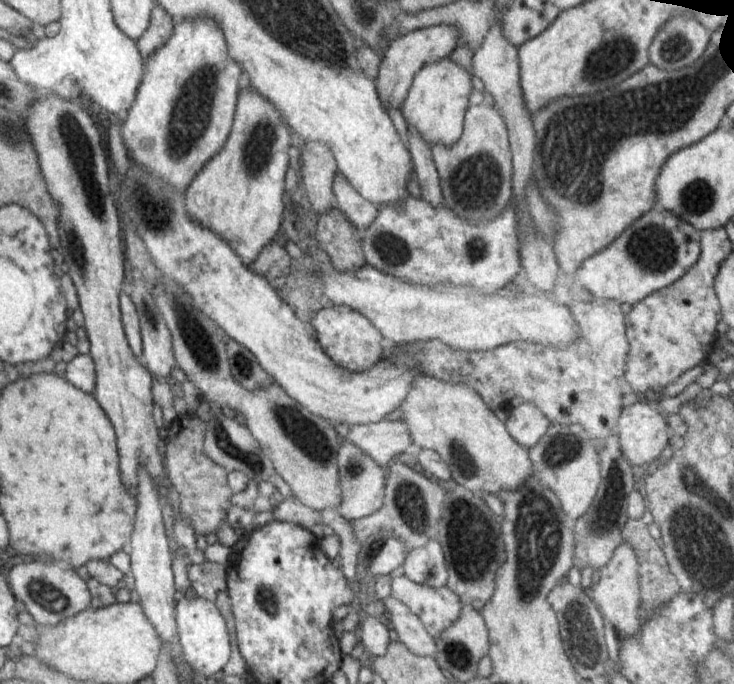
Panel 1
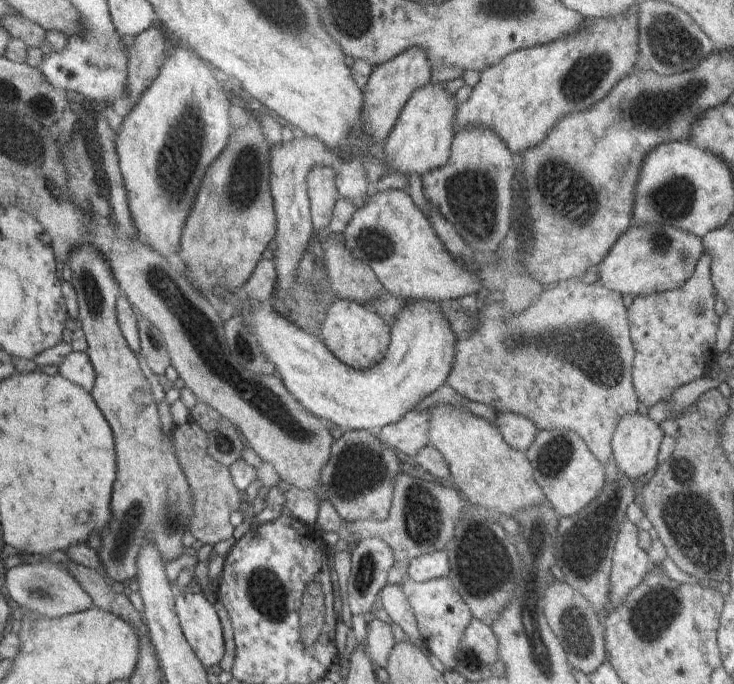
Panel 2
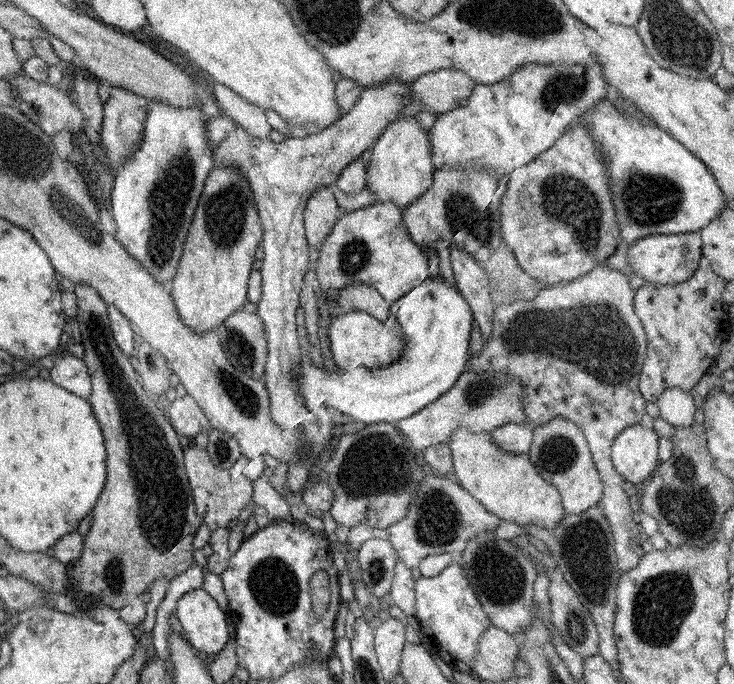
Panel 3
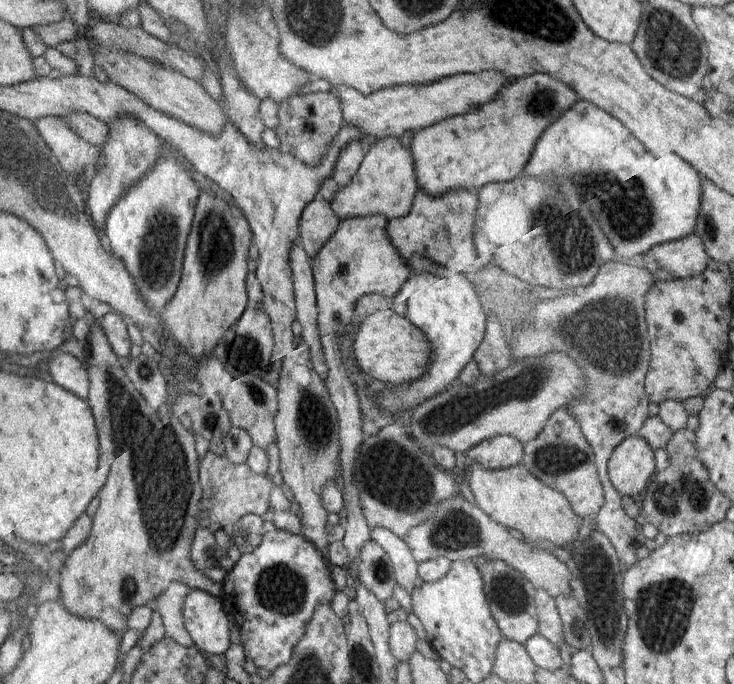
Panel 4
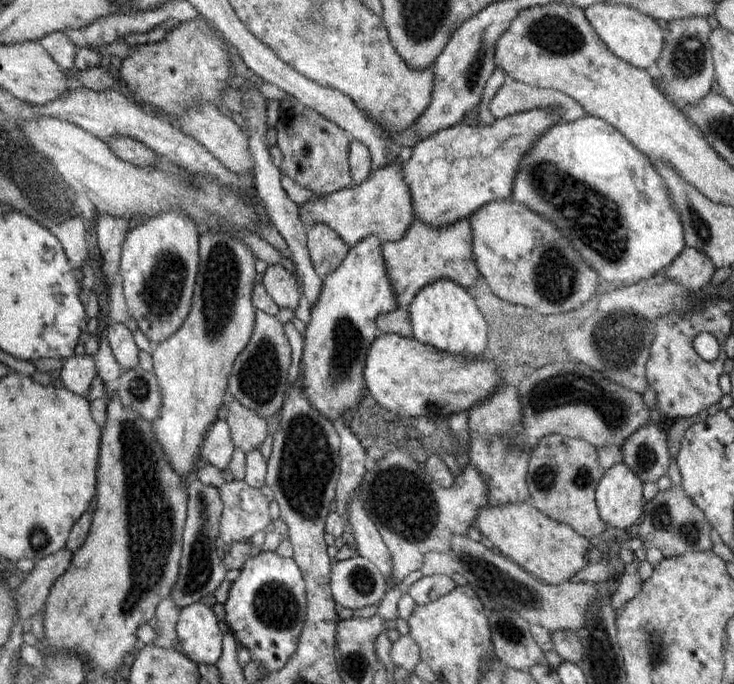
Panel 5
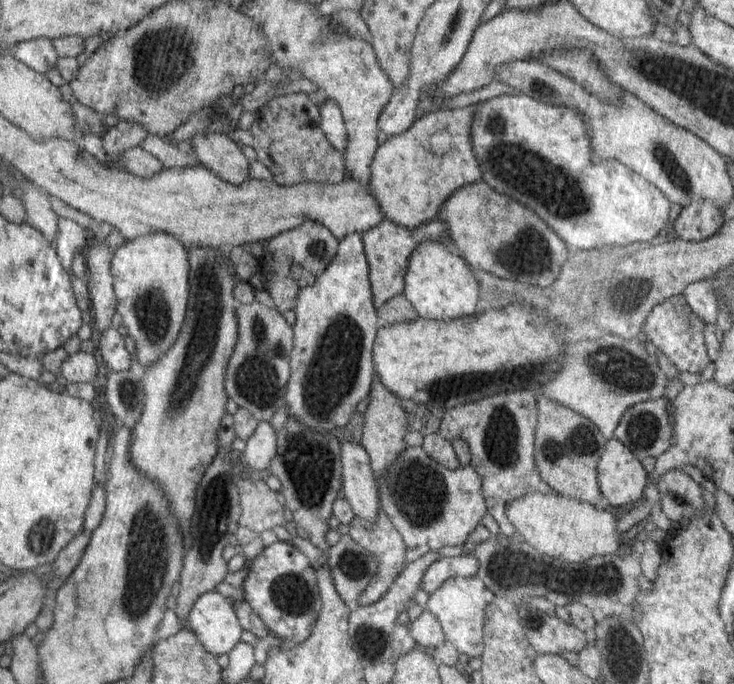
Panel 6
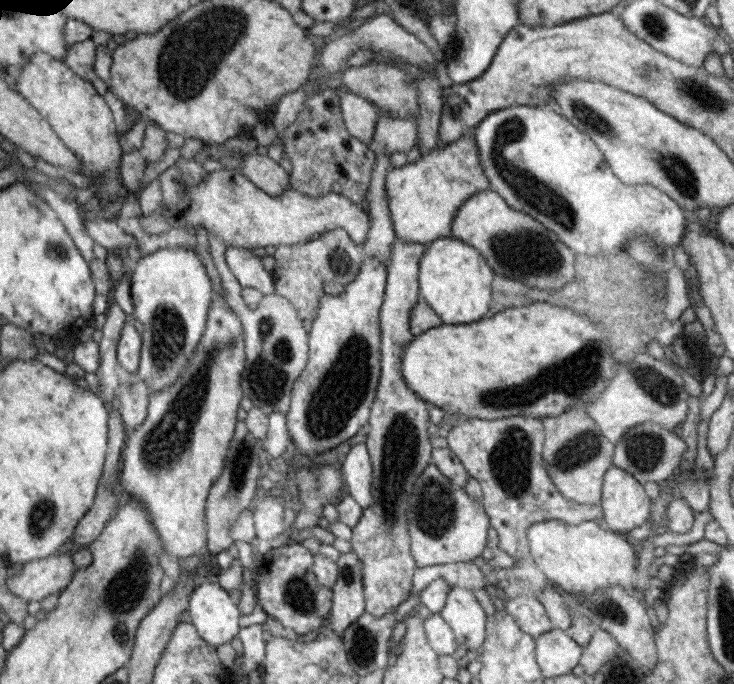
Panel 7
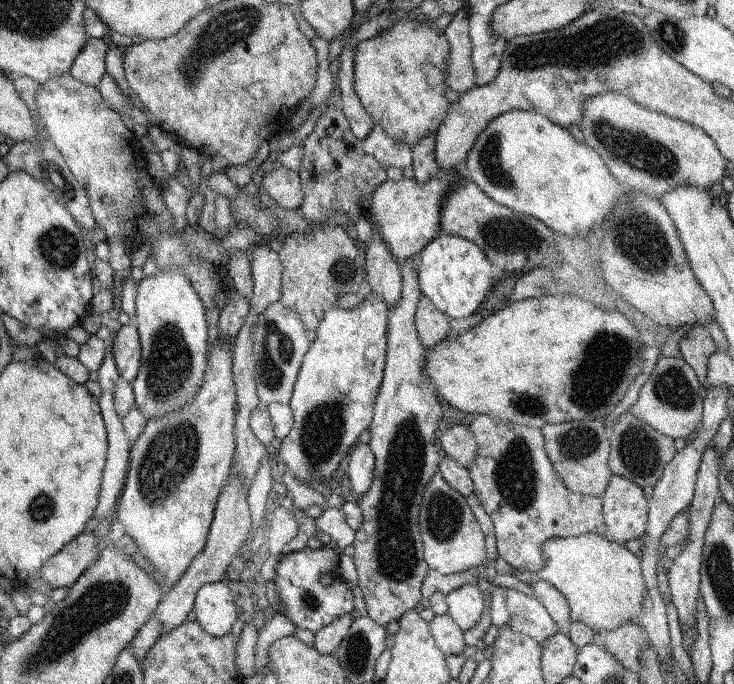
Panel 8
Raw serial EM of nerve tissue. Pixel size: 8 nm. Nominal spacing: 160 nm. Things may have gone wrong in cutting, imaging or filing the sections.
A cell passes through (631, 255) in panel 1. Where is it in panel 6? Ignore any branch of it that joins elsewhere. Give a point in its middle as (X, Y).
(697, 222)

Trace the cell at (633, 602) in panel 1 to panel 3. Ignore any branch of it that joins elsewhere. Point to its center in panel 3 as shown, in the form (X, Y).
(578, 348)

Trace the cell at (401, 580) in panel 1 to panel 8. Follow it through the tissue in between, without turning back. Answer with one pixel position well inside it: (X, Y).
(466, 606)

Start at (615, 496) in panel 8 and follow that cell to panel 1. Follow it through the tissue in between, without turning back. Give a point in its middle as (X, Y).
(643, 433)

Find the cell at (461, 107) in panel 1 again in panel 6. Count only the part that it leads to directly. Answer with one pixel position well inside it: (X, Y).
(194, 205)

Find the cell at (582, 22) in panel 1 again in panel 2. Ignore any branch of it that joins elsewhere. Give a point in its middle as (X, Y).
(522, 99)

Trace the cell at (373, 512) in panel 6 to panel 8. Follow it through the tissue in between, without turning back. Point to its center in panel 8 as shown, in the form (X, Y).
(360, 471)

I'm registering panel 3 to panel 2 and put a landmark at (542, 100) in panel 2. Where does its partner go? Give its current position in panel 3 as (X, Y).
(538, 106)

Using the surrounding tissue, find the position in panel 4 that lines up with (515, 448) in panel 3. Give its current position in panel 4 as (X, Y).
(518, 450)

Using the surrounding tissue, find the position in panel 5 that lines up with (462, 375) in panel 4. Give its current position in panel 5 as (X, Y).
(455, 394)

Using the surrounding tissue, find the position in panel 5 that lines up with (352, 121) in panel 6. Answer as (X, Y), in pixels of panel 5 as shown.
(376, 138)

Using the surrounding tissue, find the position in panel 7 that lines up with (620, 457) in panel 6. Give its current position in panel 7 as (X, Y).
(624, 473)

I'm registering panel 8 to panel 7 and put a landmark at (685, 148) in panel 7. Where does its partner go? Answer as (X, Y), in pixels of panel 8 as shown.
(685, 148)

